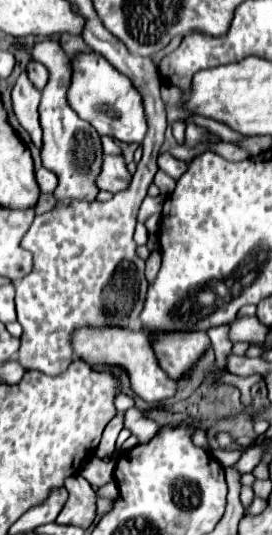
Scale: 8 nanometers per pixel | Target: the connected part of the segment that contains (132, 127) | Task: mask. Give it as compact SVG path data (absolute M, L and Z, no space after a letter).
M79 53L73 59L73 89L69 89L69 103L81 119L97 129L99 135L109 135L123 143L143 143L149 129L143 99L131 81L123 73L117 73L117 69L113 69L101 55Z

